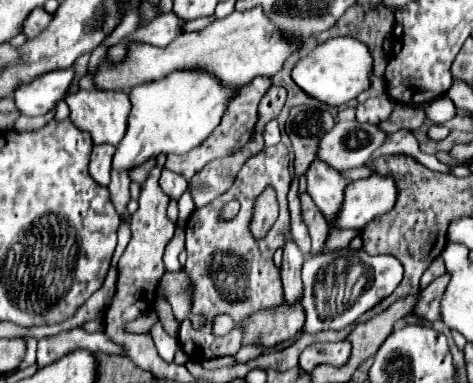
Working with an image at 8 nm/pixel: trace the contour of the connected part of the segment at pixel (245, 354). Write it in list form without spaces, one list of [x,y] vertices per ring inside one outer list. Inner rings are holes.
[[[261,345],[243,346],[242,349],[234,355],[234,359],[236,359],[238,363],[246,363],[246,361],[256,359],[258,355],[262,355],[262,351],[264,351],[264,348]]]

